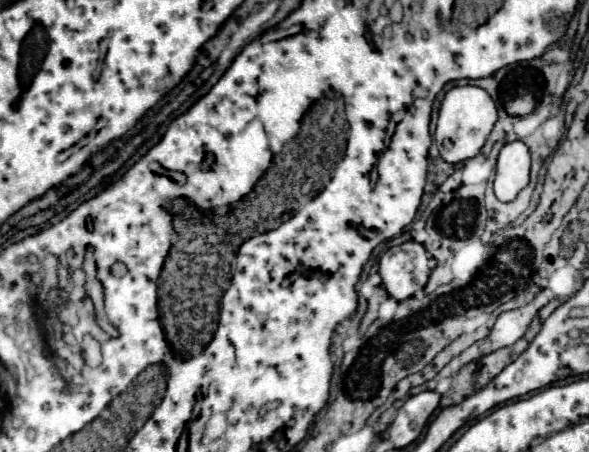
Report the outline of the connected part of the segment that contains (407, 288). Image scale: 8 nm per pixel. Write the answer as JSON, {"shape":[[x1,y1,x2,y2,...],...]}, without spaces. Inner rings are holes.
{"shape":[[404,242,390,248,380,258,378,272,382,276,384,290,396,300,406,300,426,286,430,276,430,258,422,244]]}

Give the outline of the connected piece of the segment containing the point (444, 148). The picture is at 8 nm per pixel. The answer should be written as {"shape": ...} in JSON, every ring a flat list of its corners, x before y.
{"shape":[[470,84,454,86,452,90,446,92,446,96,440,104,438,124,436,124,436,132,434,132,440,156,452,164,474,158,482,150,496,120,498,120,496,104,486,90,482,90,478,86,470,86]]}

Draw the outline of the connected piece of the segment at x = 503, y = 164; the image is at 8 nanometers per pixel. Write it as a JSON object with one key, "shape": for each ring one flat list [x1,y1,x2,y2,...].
{"shape":[[520,140,502,146,496,162,494,194,500,202,510,202,530,180,530,152]]}

